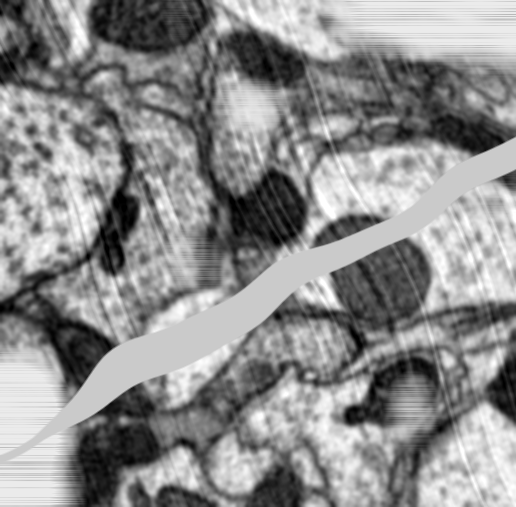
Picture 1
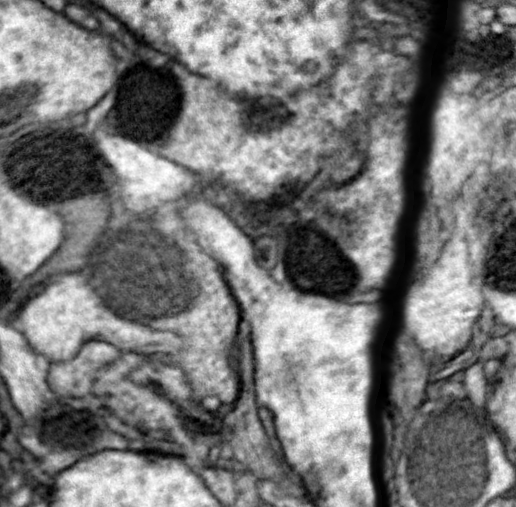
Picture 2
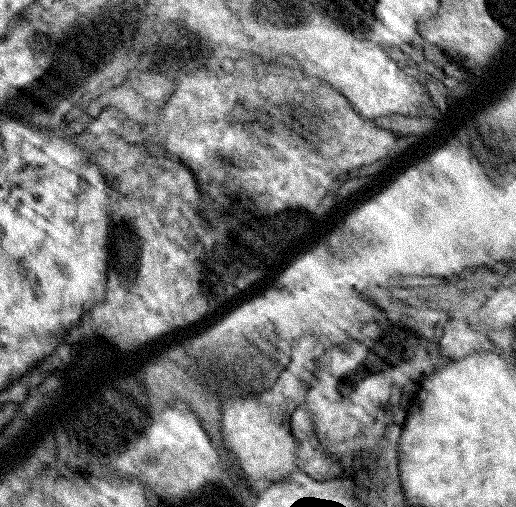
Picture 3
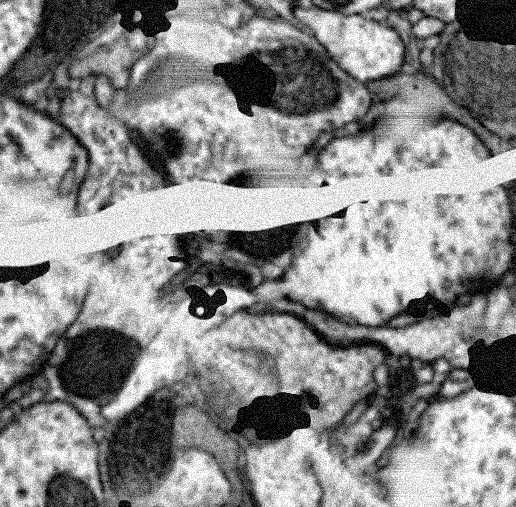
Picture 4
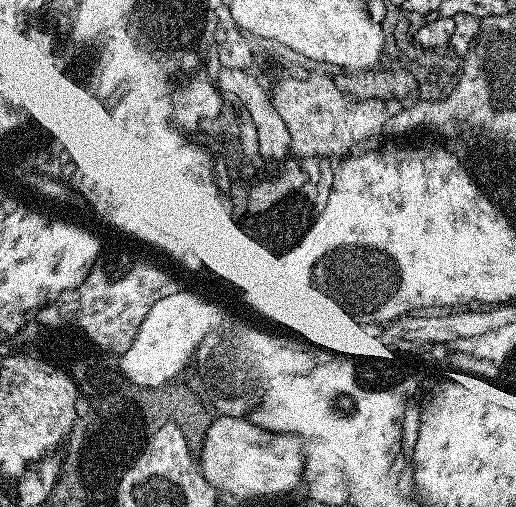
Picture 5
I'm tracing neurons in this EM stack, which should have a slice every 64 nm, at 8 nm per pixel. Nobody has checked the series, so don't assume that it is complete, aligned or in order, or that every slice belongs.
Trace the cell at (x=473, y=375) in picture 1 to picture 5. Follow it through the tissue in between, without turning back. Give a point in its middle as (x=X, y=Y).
(x=497, y=346)

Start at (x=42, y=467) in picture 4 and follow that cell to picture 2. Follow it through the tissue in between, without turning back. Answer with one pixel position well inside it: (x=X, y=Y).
(x=27, y=67)

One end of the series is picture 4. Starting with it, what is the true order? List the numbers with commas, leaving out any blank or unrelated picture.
4, 2, 3, 5, 1

